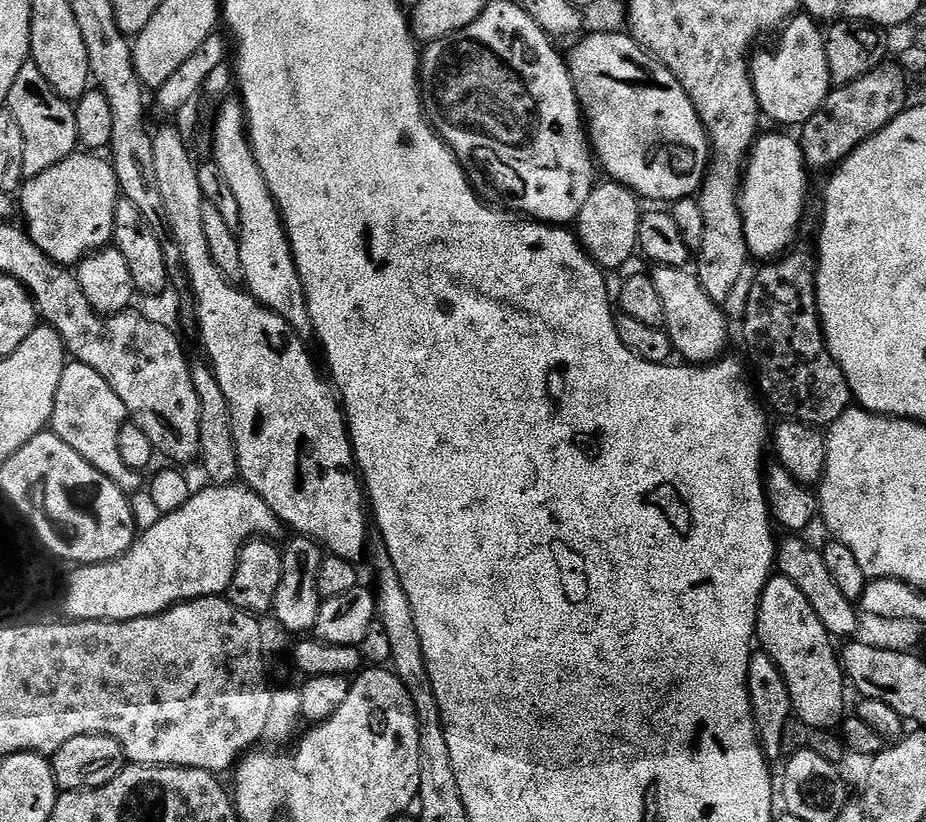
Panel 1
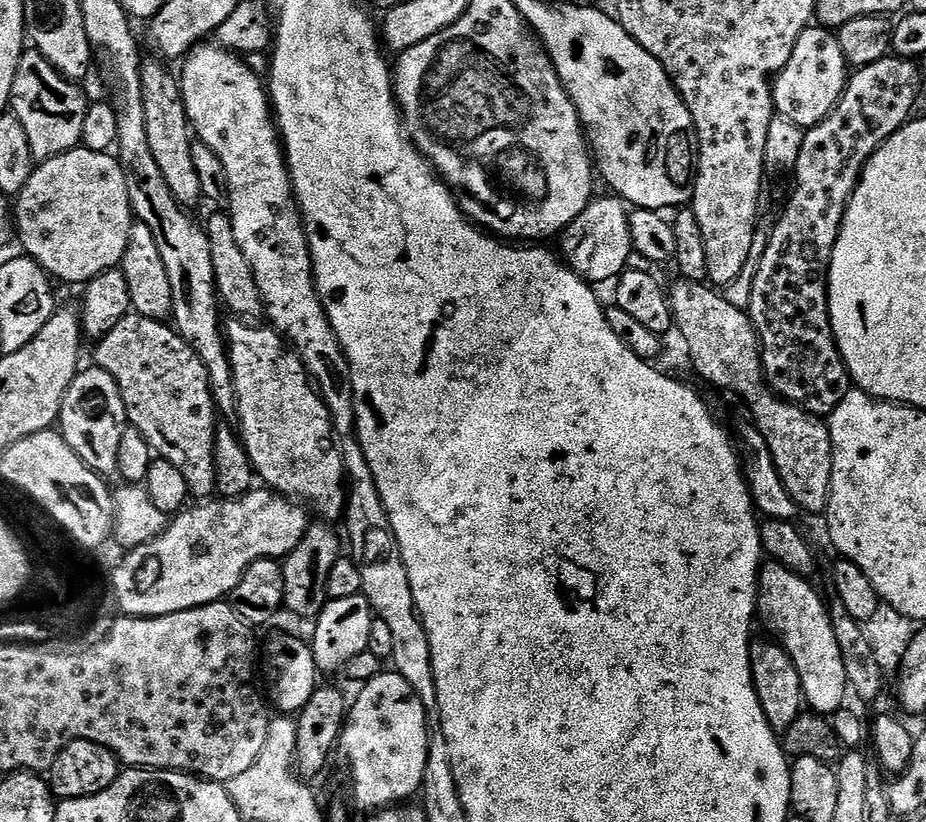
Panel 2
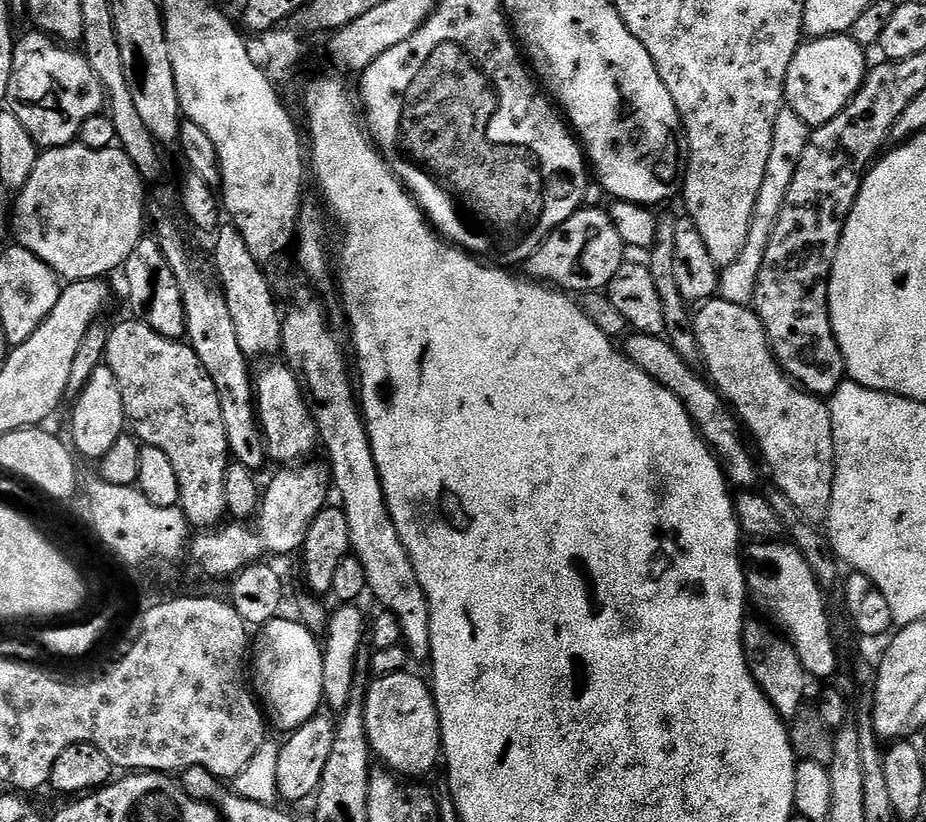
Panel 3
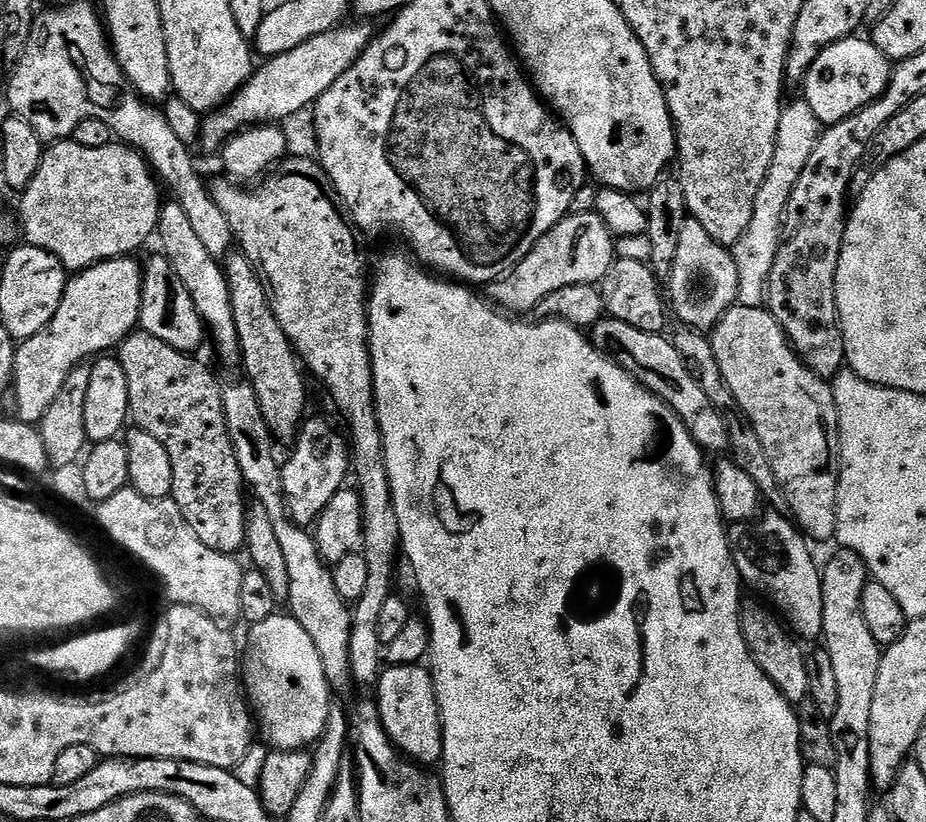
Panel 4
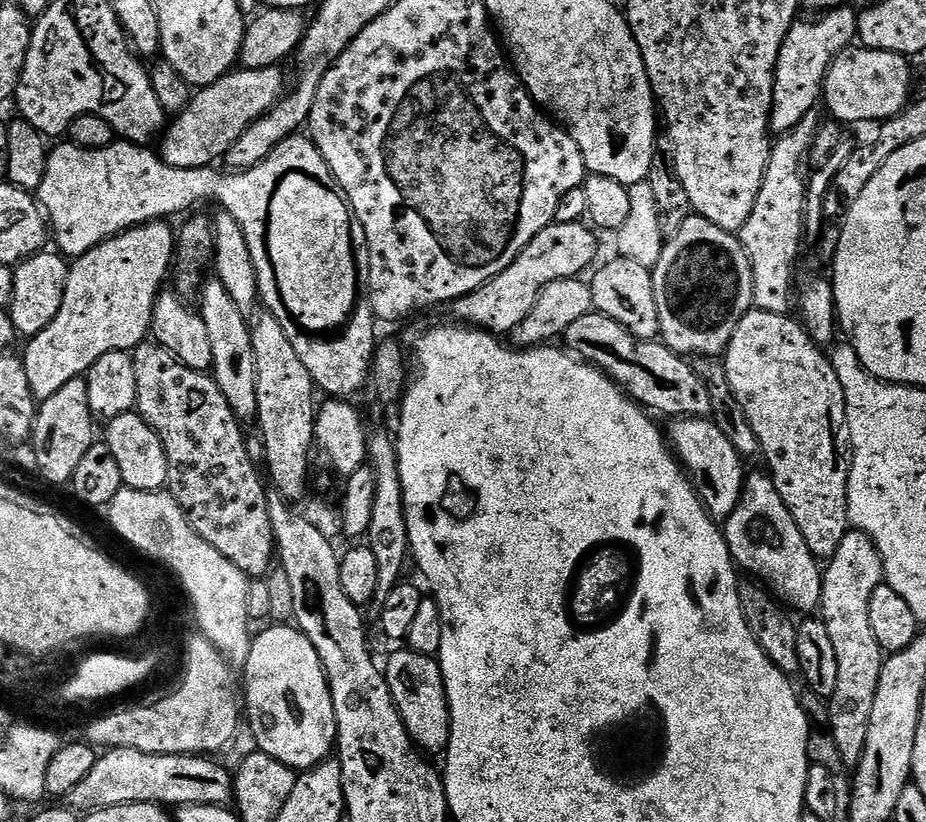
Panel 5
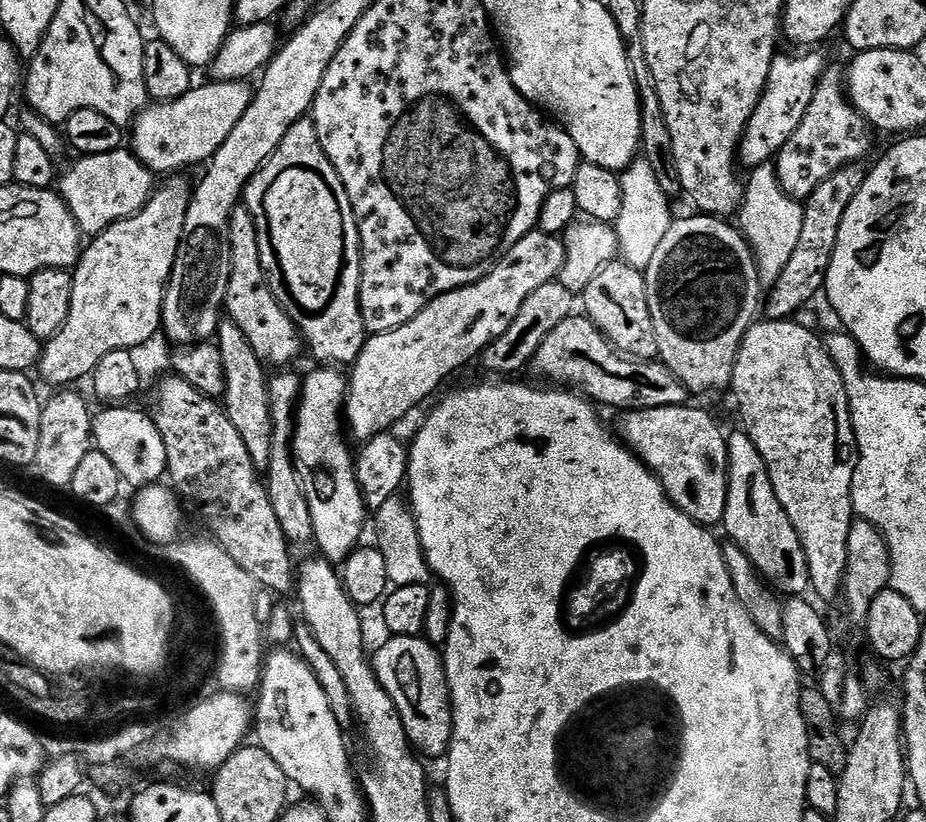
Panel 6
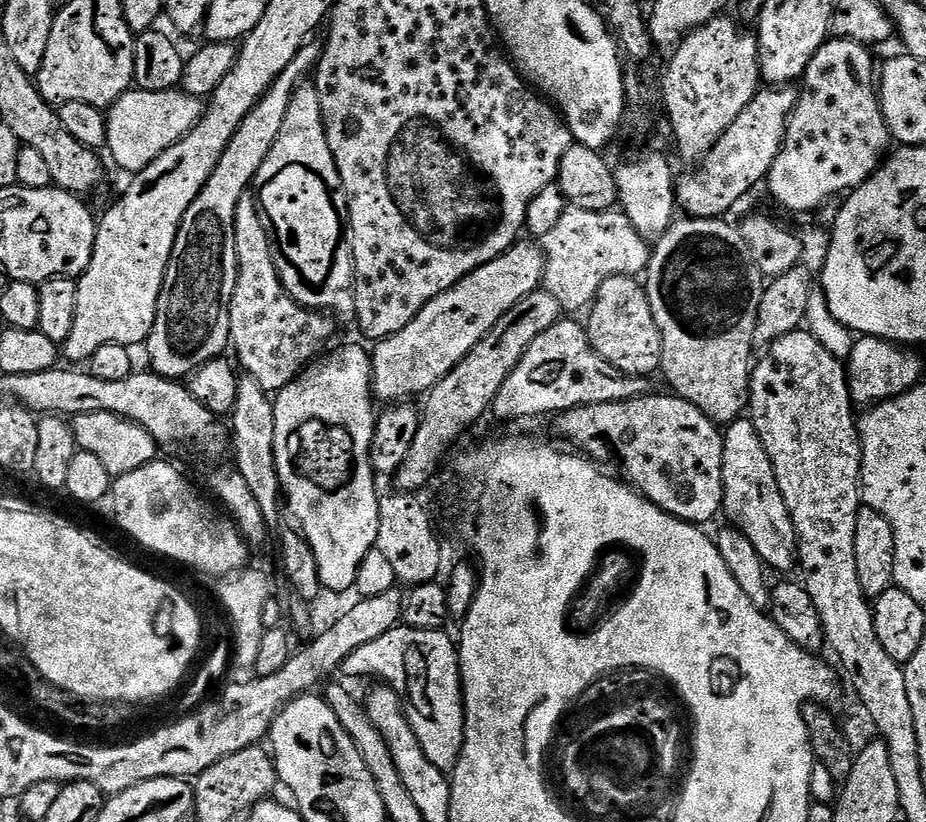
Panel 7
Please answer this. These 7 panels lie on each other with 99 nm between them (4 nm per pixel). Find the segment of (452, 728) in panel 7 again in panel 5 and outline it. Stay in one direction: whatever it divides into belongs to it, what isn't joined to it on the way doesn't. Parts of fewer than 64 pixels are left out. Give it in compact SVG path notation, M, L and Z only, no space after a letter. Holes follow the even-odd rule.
M403 650L392 656L386 664L386 675L390 694L396 703L396 709L404 719L408 735L413 744L425 753L443 753L446 748L446 737L452 733L452 719L444 698L444 679L439 663L433 657L419 656L417 652Z

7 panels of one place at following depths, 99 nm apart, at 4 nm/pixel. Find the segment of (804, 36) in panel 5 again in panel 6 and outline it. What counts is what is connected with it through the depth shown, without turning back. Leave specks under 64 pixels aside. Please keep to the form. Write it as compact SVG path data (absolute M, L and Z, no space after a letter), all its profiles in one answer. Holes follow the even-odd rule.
M820 50L797 52L800 52L797 56L778 54L772 59L764 93L740 140L738 160L743 167L745 164L745 169L751 170L775 161L782 146L786 146L786 142L790 142L794 130L798 130L798 126L802 126L802 118L806 118L806 110L810 110L816 83L822 78L826 61Z

